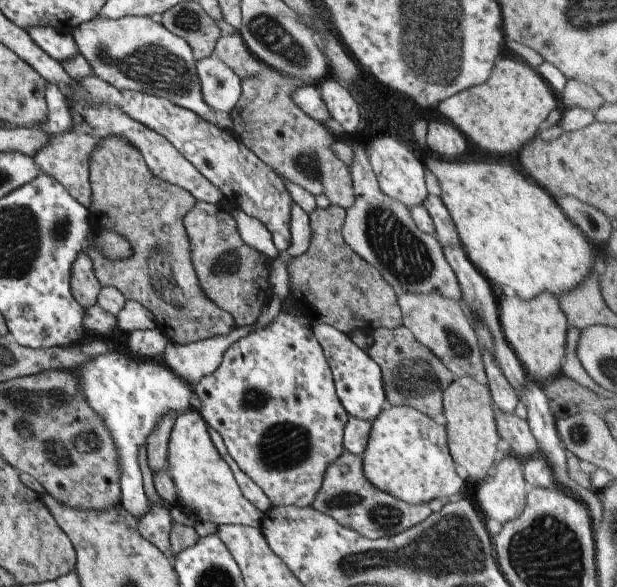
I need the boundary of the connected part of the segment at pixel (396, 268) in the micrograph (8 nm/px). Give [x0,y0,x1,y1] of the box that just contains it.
[323,119,460,302]

